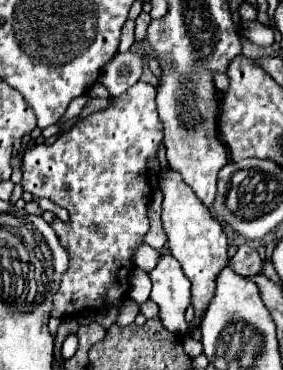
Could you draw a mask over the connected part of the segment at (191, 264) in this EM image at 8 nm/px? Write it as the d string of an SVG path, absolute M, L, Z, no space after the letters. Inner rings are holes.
M168 168L164 174L160 172L158 184L164 194L162 222L164 222L164 230L168 234L168 250L180 262L184 274L192 282L192 306L194 306L196 314L194 314L194 320L190 326L196 328L196 326L200 326L200 320L202 320L208 304L212 302L212 292L216 290L216 276L220 274L220 270L224 266L228 266L228 256L226 256L228 240L226 240L222 226L210 216L208 208L204 208L204 204L200 204L194 190L188 188L188 184L182 180L182 176L178 172L174 172L172 168Z

